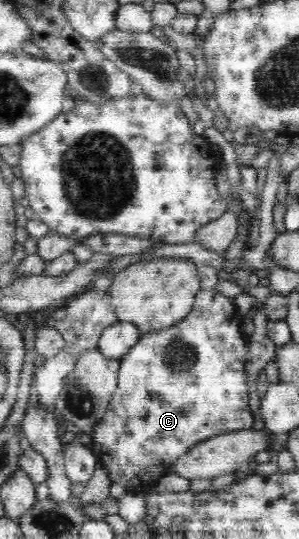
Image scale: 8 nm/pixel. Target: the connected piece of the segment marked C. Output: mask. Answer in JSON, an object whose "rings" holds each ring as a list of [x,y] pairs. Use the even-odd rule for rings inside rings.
{"rings":[[[201,289],[196,293],[192,310],[181,320],[171,327],[162,330],[150,331],[142,334],[140,340],[136,342],[128,353],[120,358],[117,388],[112,396],[111,404],[103,418],[96,424],[92,434],[92,443],[89,446],[93,456],[97,458],[99,464],[107,470],[108,478],[111,482],[110,495],[116,500],[122,499],[128,495],[128,490],[145,490],[150,488],[154,482],[159,481],[170,472],[171,467],[192,449],[192,446],[208,440],[214,436],[238,430],[250,430],[254,424],[254,414],[249,408],[249,387],[248,376],[246,375],[246,356],[248,355],[247,337],[242,335],[242,316],[239,314],[237,307],[232,302],[232,297],[220,293],[217,289]]]}

